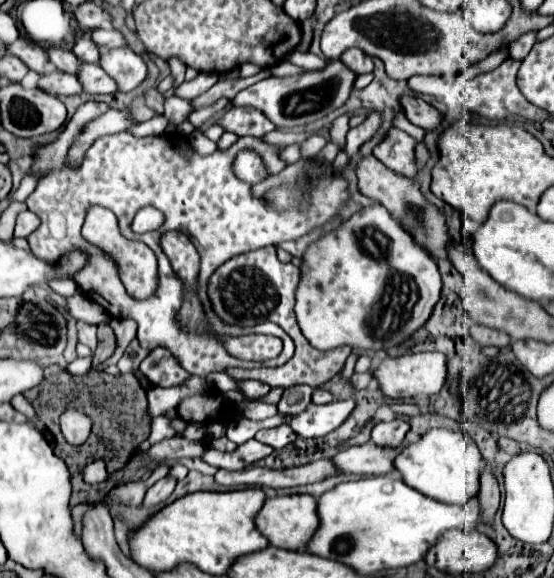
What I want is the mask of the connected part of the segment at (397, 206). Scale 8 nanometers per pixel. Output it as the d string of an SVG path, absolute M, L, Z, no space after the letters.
M365 156L357 162L357 180L359 180L359 190L373 198L375 202L383 204L391 216L395 216L403 228L407 228L407 232L415 238L417 244L421 244L433 258L445 258L445 248L451 240L451 236L447 234L447 226L445 226L445 218L443 214L425 200L425 196L419 192L417 184L413 178L403 178L399 174L393 174L391 170L387 170L375 156Z

